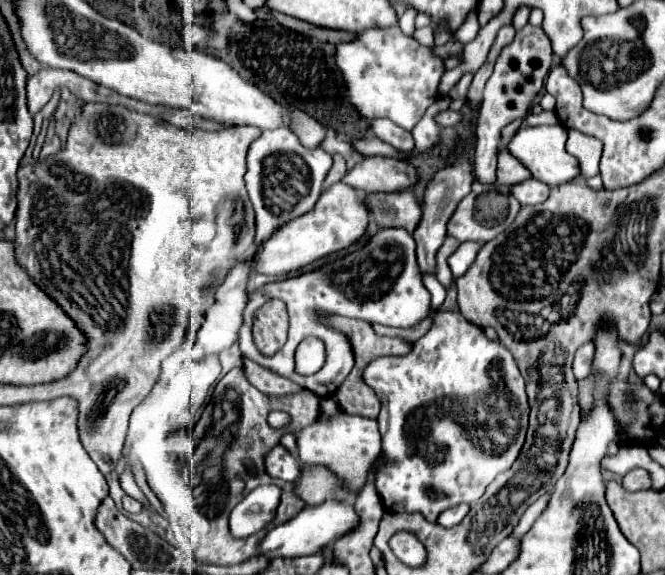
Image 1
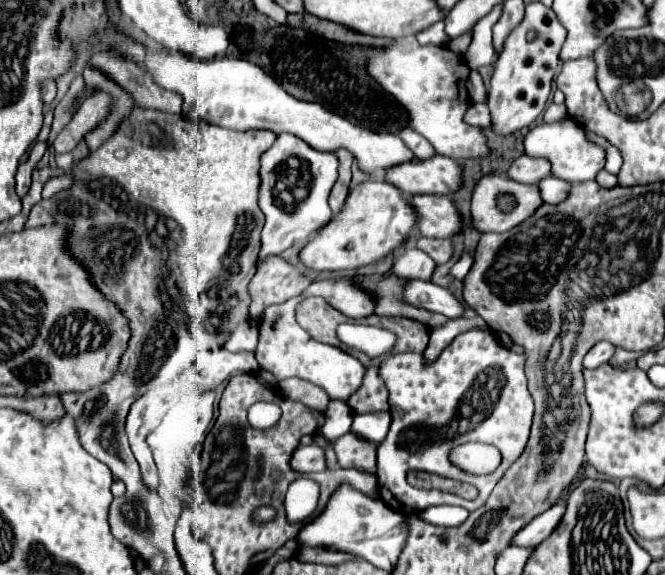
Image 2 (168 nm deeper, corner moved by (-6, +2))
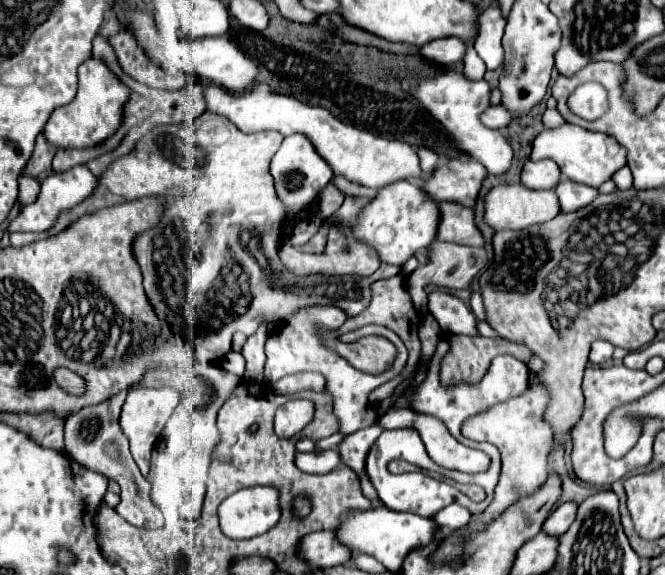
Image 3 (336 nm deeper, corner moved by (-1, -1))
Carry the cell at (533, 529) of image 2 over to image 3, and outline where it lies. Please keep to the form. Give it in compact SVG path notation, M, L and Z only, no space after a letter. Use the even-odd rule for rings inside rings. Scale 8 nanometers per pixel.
M572 502L560 504L560 506L546 518L546 522L542 524L542 532L546 532L548 536L560 536L560 534L564 534L564 532L568 530L568 526L572 524L574 514L576 514L576 504L572 504Z

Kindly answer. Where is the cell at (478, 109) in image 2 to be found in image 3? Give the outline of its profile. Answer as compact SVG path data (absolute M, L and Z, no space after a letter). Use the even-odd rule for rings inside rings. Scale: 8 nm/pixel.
M498 104L498 106L490 106L488 110L484 110L484 112L480 114L480 122L482 122L484 126L496 128L496 130L506 128L512 120L514 120L514 116L512 116L506 108L502 108L500 104Z

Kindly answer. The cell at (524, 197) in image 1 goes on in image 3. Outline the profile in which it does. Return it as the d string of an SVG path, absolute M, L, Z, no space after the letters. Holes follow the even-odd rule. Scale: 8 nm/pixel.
M564 178L554 186L554 194L558 196L562 212L574 212L574 210L590 204L598 196L598 190Z

